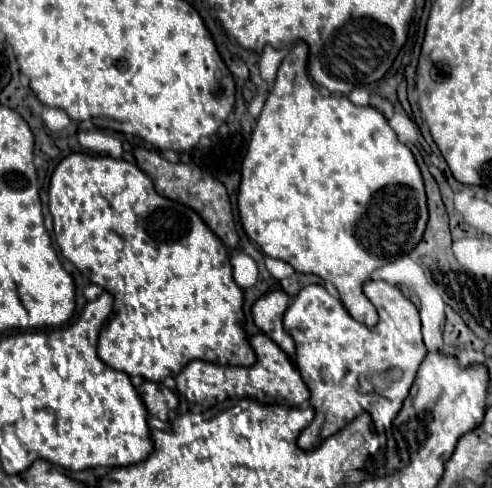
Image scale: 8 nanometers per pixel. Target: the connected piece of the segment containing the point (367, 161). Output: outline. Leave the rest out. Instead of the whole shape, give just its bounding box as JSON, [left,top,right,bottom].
[238,42,428,326]

